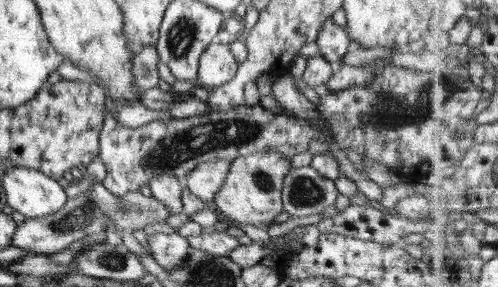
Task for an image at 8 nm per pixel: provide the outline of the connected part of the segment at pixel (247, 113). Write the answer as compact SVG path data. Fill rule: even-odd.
M259 103L127 128L118 124L110 109L107 109L105 125L99 137L99 156L107 165L103 192L121 198L125 193L139 190L160 173L172 173L178 181L184 182L188 173L205 161L236 159L240 155L247 156L266 148L278 150L290 160L294 155L308 151L312 141L320 137L311 124L314 124L312 120L270 112Z

